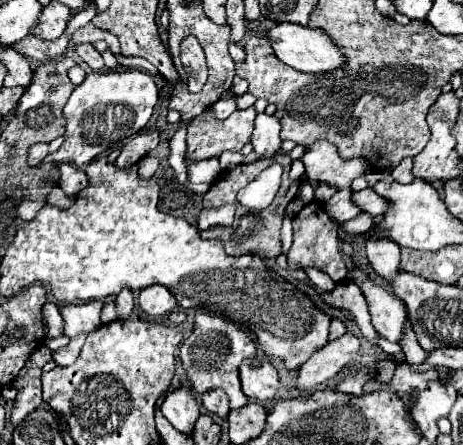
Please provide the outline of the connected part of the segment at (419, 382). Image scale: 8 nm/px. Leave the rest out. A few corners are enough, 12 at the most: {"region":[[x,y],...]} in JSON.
{"region":[[399,365],[389,381],[395,393],[411,395],[439,379],[435,369],[413,373]]}

